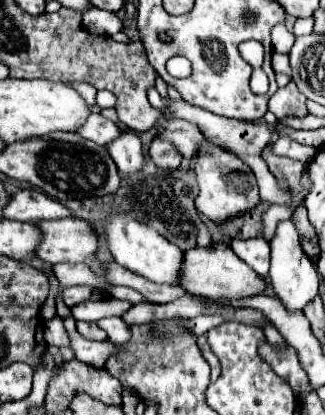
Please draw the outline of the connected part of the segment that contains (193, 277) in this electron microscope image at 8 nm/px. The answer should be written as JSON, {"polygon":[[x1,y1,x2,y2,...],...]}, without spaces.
{"polygon":[[220,241,212,243,212,247,194,247,184,253,182,287,192,295,210,299,244,299,252,295,262,295,266,283,232,251,228,243,224,245,224,241]]}

